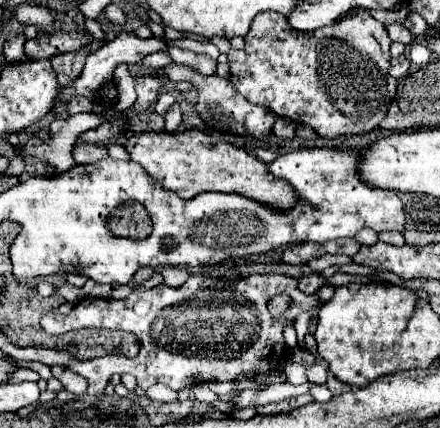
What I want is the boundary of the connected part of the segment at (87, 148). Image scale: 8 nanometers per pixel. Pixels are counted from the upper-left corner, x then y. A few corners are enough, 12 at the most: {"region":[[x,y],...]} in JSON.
{"region":[[80,144],[72,150],[76,164],[108,158],[102,146]]}

